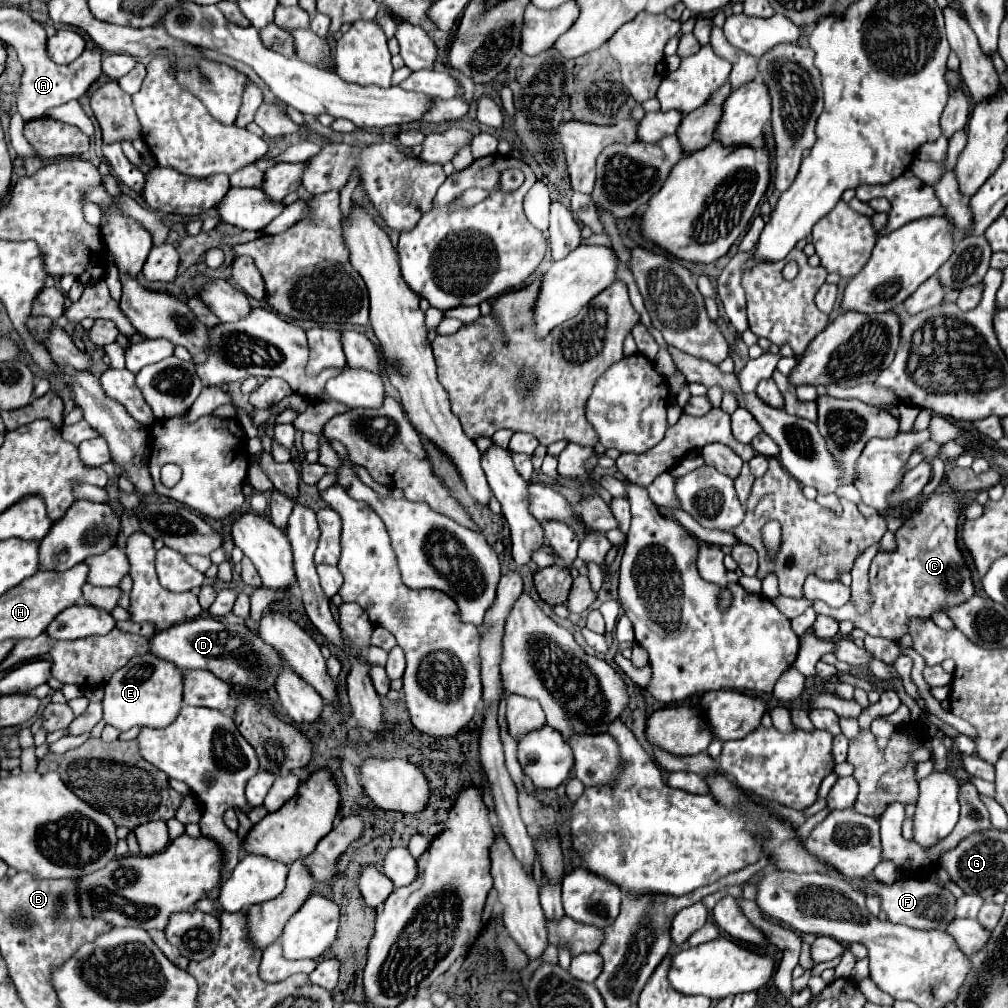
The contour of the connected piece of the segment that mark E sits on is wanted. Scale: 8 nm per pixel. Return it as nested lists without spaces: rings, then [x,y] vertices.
[[[151,651],[133,657],[125,667],[113,673],[105,685],[103,719],[107,725],[117,727],[119,731],[129,731],[131,727],[165,727],[177,719],[181,707],[183,671]]]

